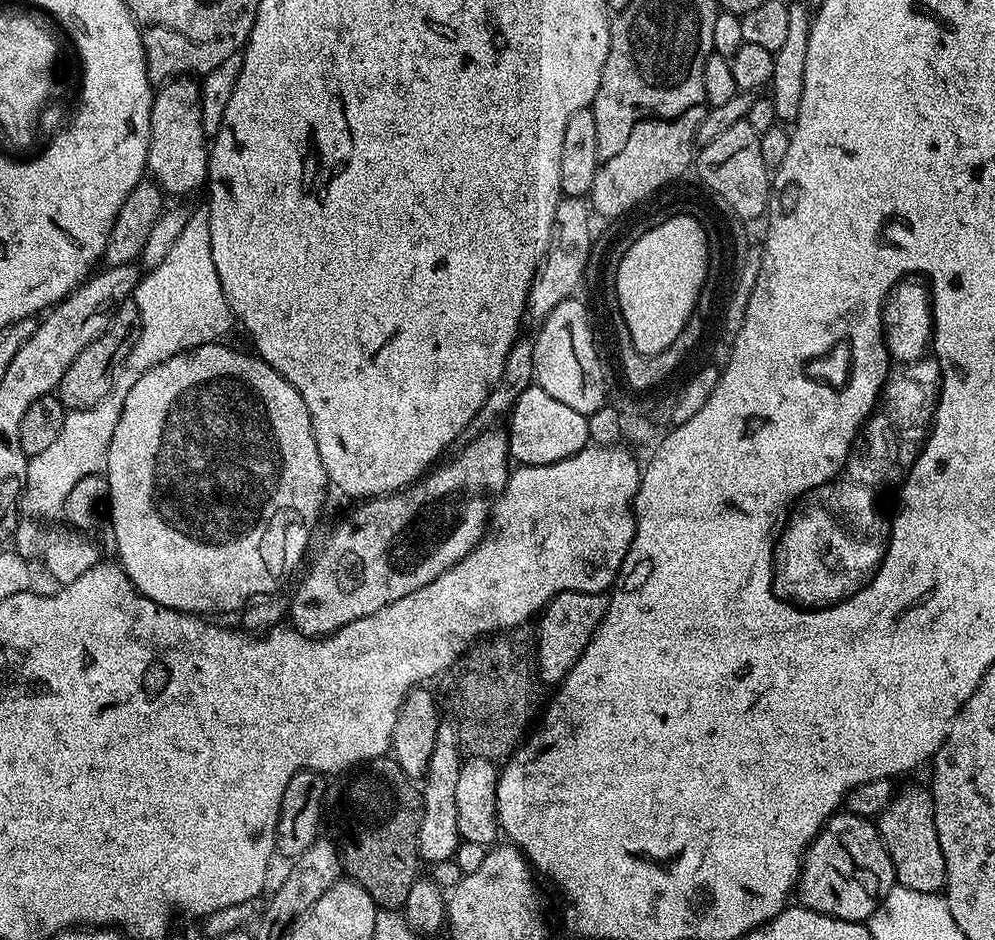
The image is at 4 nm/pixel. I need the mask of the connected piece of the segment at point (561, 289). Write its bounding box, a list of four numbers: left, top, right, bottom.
[526,196,594,322]

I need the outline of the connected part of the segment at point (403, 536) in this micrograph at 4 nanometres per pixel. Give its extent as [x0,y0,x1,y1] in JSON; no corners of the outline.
[292,426,510,636]

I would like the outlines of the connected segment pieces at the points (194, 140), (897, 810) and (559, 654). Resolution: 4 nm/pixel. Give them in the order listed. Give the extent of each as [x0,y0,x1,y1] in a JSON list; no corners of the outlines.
[[147,78,210,197],[878,784,946,894],[536,592,609,686]]

